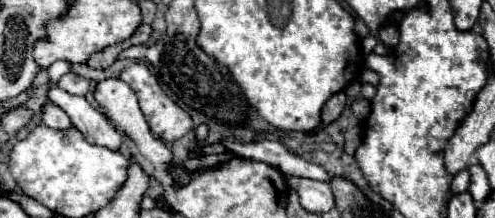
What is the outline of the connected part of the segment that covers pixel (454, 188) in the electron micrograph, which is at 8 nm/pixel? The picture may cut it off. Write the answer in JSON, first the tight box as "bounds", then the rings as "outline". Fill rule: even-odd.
{"bounds":[451,169,471,193],"outline":[[[469,169],[459,171],[459,173],[453,177],[453,181],[451,181],[451,193],[463,193],[463,191],[467,191],[467,189],[469,189],[469,177],[471,177]]]}

